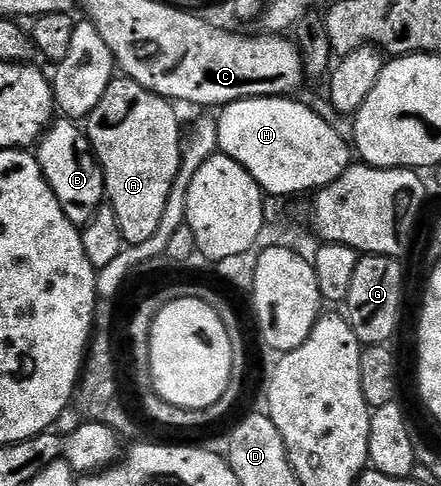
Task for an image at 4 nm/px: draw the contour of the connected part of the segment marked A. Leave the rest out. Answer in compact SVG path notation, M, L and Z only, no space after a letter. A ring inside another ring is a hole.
M115 79L104 91L104 99L85 118L84 132L103 171L105 200L115 212L127 246L152 239L156 227L160 227L168 195L172 195L184 148L184 129L178 126L174 109L165 97L140 87L140 83Z

